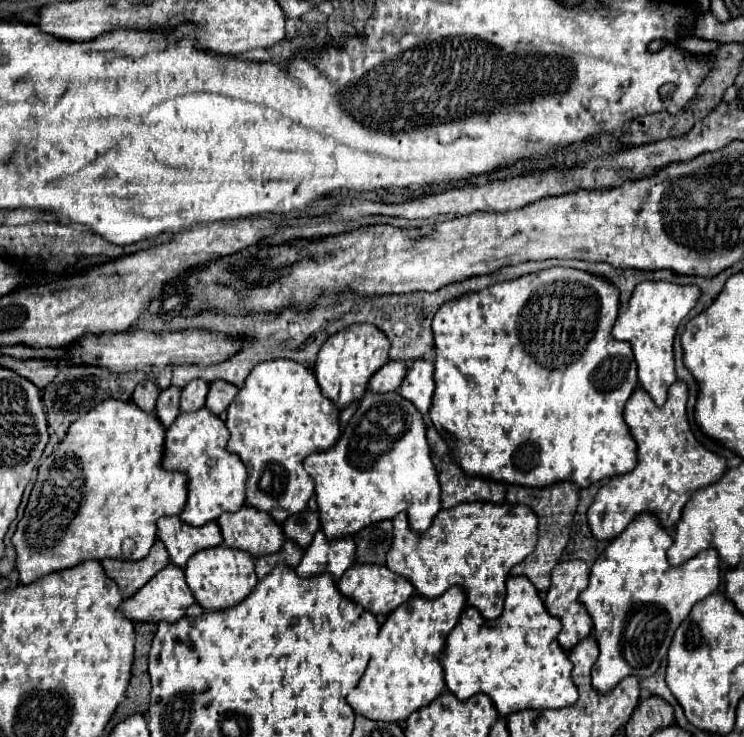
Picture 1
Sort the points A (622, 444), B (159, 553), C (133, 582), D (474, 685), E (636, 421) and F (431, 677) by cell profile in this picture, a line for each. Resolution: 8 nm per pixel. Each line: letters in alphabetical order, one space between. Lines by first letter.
A
B C
D
E
F

